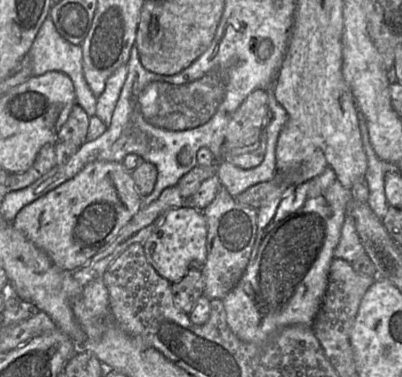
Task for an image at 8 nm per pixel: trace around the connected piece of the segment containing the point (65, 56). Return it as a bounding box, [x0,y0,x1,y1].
[27,16,97,117]

